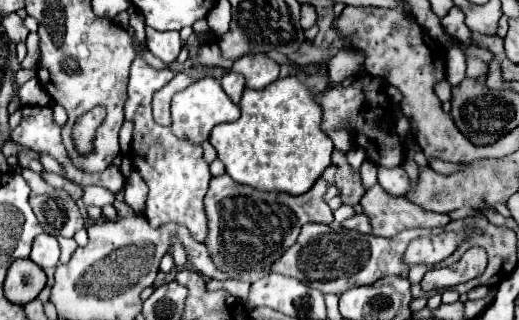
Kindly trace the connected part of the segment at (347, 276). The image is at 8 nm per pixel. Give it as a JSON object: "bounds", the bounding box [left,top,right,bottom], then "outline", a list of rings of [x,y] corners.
{"bounds":[266,224,437,298],"outline":[[[304,224],[296,244],[290,246],[270,268],[266,268],[266,272],[278,272],[278,274],[284,274],[284,276],[298,278],[300,282],[306,282],[306,286],[314,286],[322,294],[328,294],[328,292],[330,294],[342,294],[342,292],[346,292],[354,286],[366,286],[366,284],[376,282],[378,278],[394,274],[394,276],[404,276],[412,282],[414,298],[431,297],[437,291],[432,290],[428,293],[426,290],[422,290],[422,286],[420,286],[420,280],[426,274],[428,266],[426,264],[406,264],[404,262],[404,252],[406,252],[408,244],[418,236],[420,236],[420,228],[410,228],[410,230],[404,230],[396,236],[392,236],[392,238],[382,238],[382,236],[374,236],[374,234],[360,234],[360,232],[354,232],[354,230],[340,228],[340,226],[334,228],[330,224]]]}

